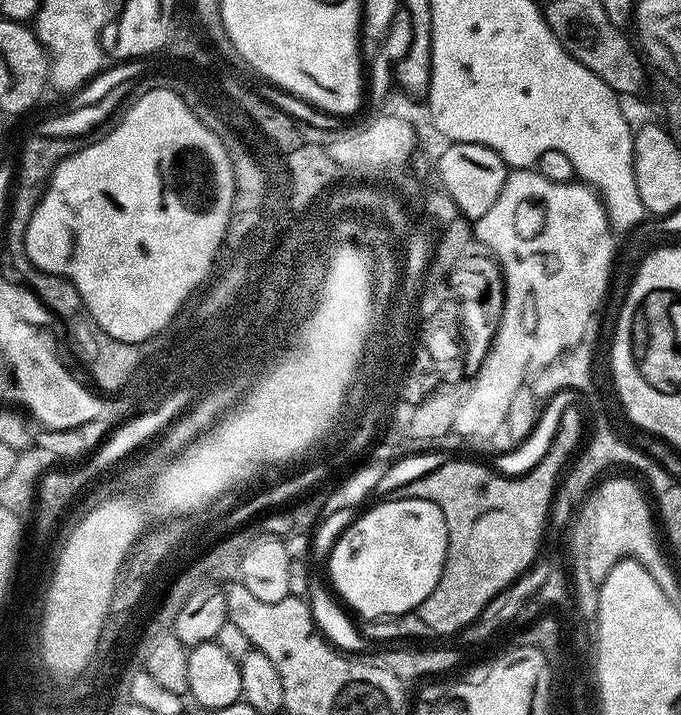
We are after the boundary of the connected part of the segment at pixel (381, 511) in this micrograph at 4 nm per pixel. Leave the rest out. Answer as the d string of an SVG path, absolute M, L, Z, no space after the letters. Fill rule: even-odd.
M385 499L364 516L359 515L343 531L333 545L326 569L330 572L331 587L346 600L345 605L356 610L365 621L388 619L413 613L432 594L444 570L448 553L448 531L442 510L428 499Z

